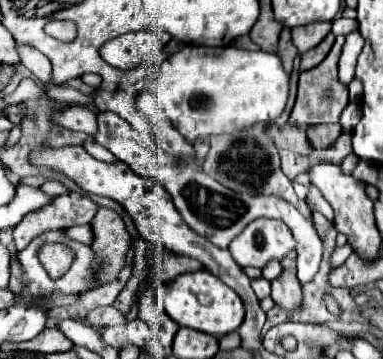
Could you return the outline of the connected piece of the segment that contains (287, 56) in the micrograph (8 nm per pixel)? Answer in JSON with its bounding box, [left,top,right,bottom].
[278,29,298,73]

